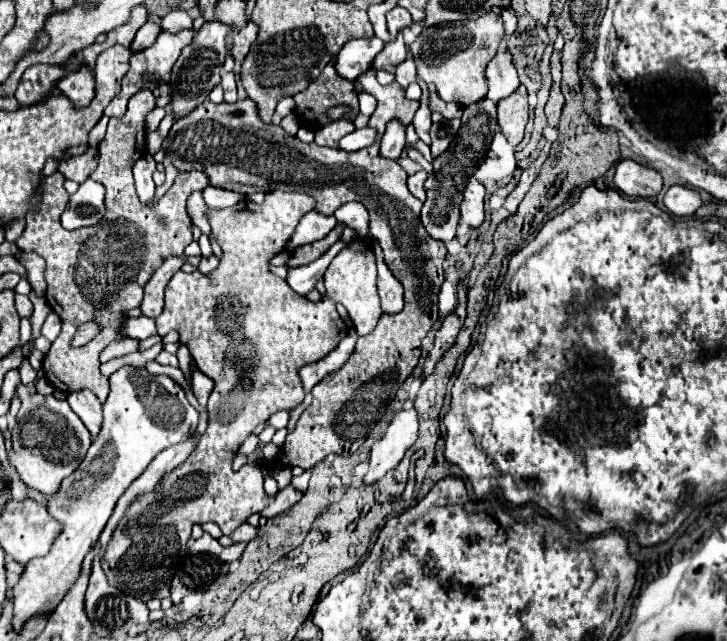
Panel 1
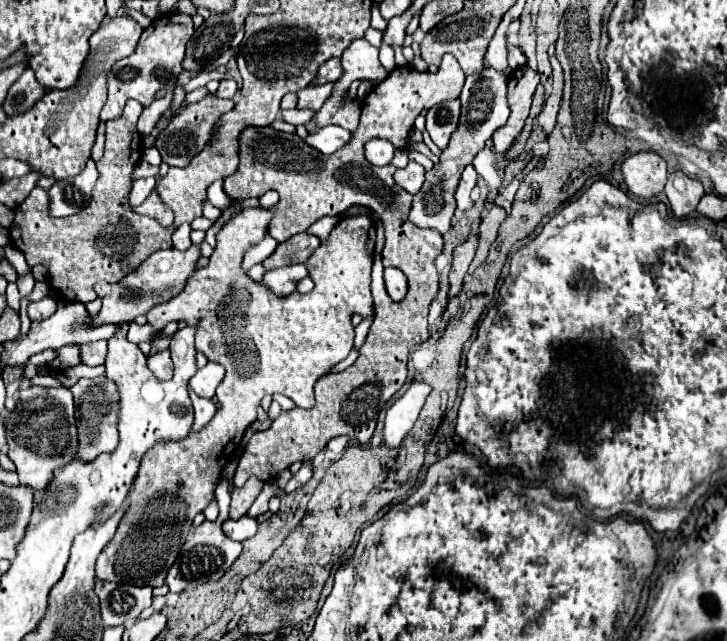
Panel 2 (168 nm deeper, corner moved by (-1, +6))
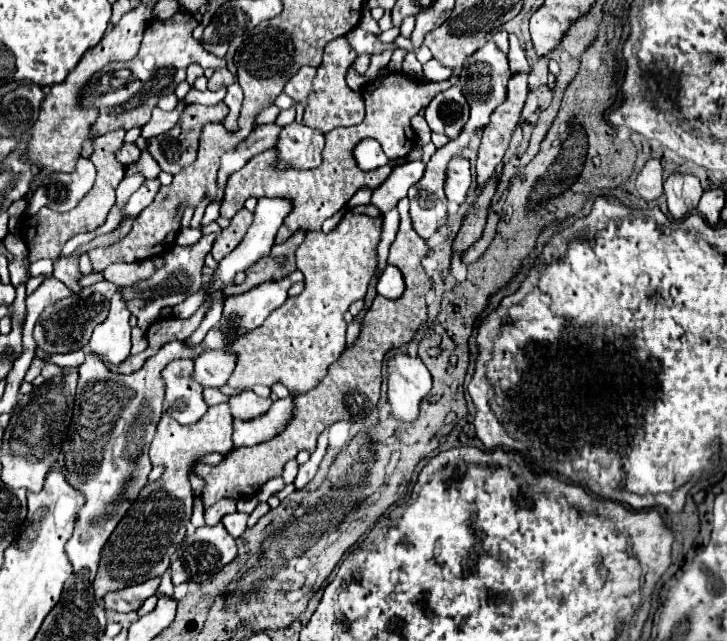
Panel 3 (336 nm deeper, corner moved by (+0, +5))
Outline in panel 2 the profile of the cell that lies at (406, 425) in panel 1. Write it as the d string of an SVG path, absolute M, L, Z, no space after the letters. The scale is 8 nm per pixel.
M413 381L411 387L389 407L383 427L383 443L387 449L393 451L399 449L405 435L413 429L429 391L431 391L429 385L421 381Z

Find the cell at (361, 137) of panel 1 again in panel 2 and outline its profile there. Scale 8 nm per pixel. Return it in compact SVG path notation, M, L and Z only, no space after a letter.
M329 125L329 127L319 129L317 133L311 133L305 141L307 141L311 147L315 147L317 151L329 155L329 153L335 153L337 149L345 147L351 137L353 137L351 131L347 131L347 129L343 129L343 127L333 127L333 125Z

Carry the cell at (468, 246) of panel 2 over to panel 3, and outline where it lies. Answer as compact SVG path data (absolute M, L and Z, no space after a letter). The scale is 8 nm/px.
M494 174L490 178L490 182L484 186L484 190L480 192L474 206L468 210L468 214L462 222L462 228L454 240L454 246L452 246L456 252L464 252L468 246L472 246L482 236L482 230L486 224L486 212L490 208L490 200L496 192L496 186L498 186L498 174Z

